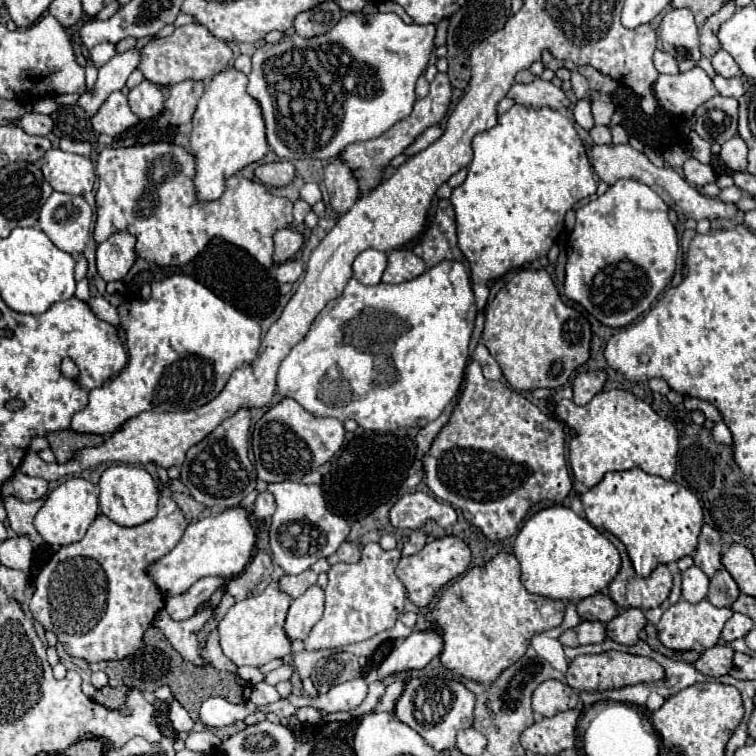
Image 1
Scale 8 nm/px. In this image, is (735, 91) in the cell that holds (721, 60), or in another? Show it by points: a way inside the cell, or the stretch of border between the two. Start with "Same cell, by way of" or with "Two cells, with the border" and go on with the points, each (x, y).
Two cells, with the border (717, 74), (720, 74), (722, 77), (727, 78), (744, 78)

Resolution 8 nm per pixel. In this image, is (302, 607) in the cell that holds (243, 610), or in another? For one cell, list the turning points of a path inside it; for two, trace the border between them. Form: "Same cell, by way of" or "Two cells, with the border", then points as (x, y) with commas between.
Two cells, with the border (291, 642), (290, 639), (288, 639), (286, 632), (284, 631), (284, 623), (287, 617), (288, 609), (290, 608), (291, 602), (293, 601), (293, 598)

